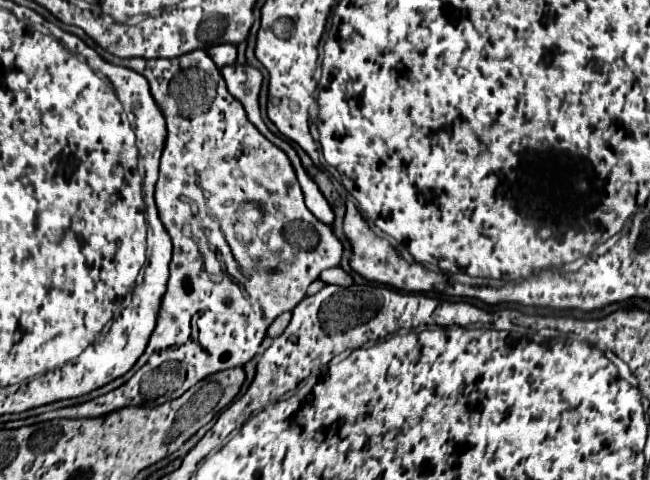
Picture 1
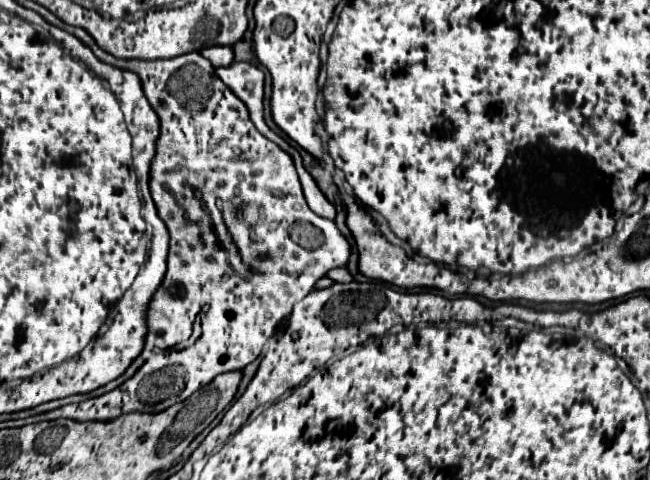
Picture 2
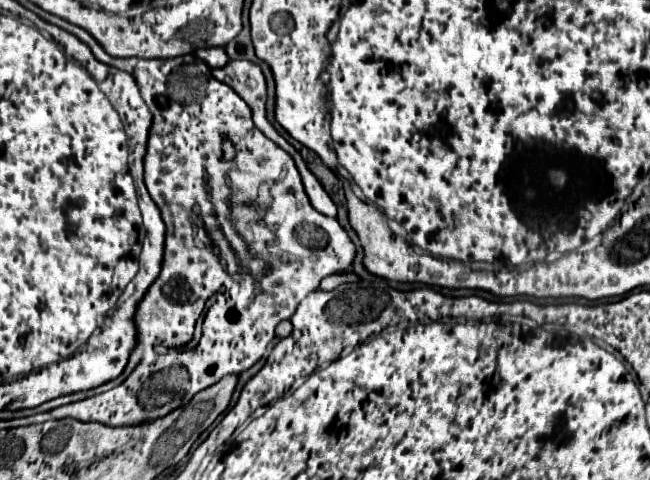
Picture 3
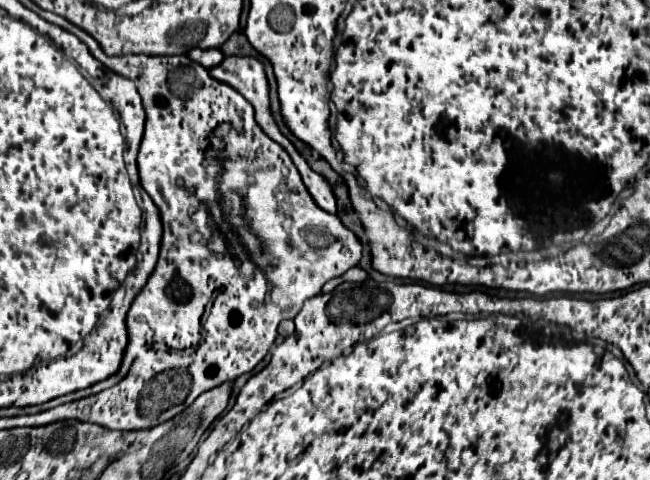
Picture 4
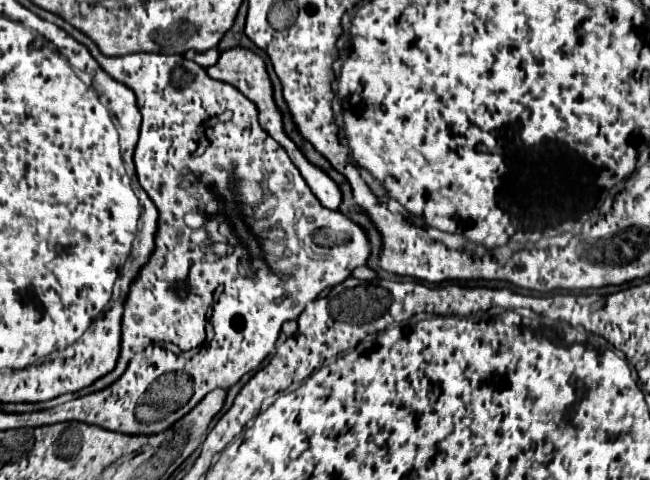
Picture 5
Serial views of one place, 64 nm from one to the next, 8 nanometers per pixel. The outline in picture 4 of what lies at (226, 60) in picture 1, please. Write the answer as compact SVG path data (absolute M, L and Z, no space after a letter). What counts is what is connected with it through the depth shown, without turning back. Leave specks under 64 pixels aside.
M210 48L210 50L190 50L188 54L192 60L200 62L202 66L206 68L212 68L212 66L218 66L222 60L224 60L224 54L220 48Z

